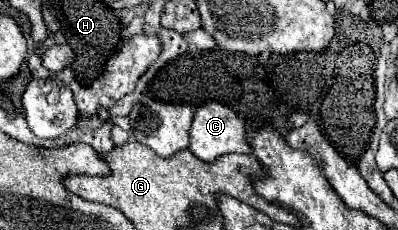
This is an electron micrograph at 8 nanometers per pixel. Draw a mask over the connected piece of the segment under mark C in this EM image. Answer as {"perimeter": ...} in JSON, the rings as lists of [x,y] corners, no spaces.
{"perimeter":[[[206,102],[194,112],[188,148],[194,156],[198,156],[200,160],[206,160],[206,162],[212,162],[214,158],[228,154],[228,152],[242,152],[242,154],[252,152],[250,144],[246,142],[246,136],[244,136],[244,122],[238,118],[238,114],[232,108],[228,108],[220,102]]]}

